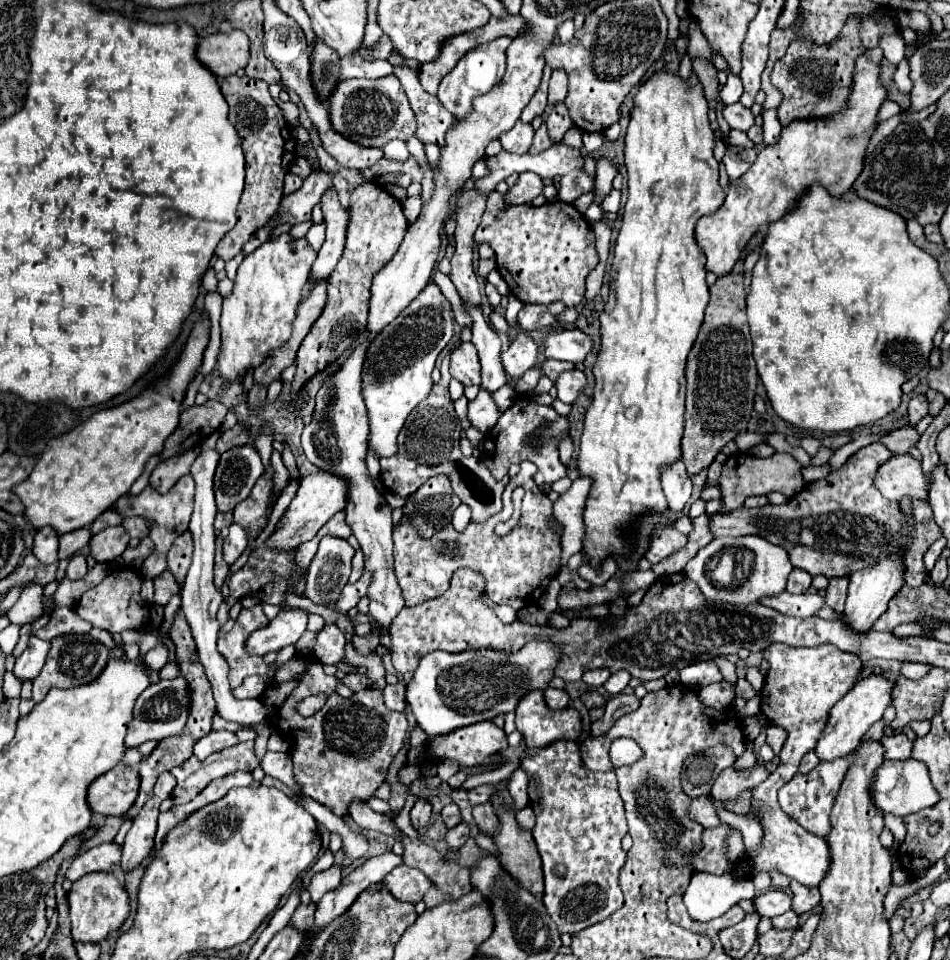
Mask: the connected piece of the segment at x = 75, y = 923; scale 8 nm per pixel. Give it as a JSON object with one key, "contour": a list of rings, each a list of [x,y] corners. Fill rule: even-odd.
{"contour":[[[87,873],[87,877],[81,877],[71,885],[67,901],[73,939],[81,943],[103,941],[111,931],[119,929],[129,915],[129,893],[115,873]]]}

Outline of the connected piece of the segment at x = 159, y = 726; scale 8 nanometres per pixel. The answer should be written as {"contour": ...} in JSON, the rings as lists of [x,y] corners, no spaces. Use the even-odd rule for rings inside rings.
{"contour":[[[177,677],[173,681],[159,681],[145,689],[145,693],[139,695],[133,709],[131,725],[127,727],[125,745],[127,747],[139,747],[145,741],[161,741],[171,735],[179,735],[185,727],[187,715],[191,709],[191,699],[187,691],[187,683],[183,677]]]}

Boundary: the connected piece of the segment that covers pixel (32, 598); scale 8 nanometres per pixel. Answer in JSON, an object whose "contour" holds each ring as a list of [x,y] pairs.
{"contour":[[[27,585],[21,591],[19,601],[13,605],[13,609],[7,613],[9,621],[15,625],[33,623],[39,617],[43,617],[43,587],[41,585]]]}

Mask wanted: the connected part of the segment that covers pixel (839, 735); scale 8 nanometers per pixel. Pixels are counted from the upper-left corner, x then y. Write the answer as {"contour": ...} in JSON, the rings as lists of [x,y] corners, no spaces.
{"contour":[[[869,675],[861,679],[861,683],[853,687],[851,693],[847,693],[847,697],[843,697],[839,705],[835,705],[835,709],[831,709],[827,717],[827,729],[823,729],[823,737],[819,737],[819,745],[815,745],[813,749],[819,761],[833,761],[855,751],[867,729],[883,717],[883,711],[891,703],[891,689],[893,683],[889,683],[883,675]]]}

